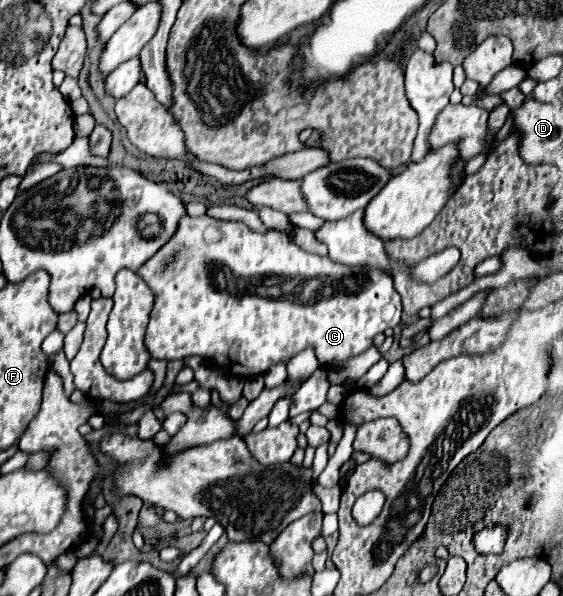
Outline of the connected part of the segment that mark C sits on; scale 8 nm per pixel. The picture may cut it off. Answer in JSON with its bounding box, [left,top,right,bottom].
[137,216,401,374]

